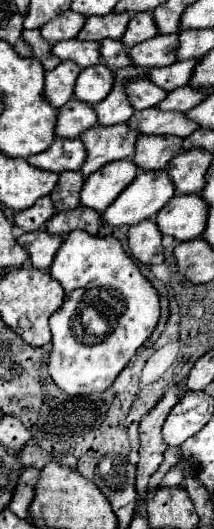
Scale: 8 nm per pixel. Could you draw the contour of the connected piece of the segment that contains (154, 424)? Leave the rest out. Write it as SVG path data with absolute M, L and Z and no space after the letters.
M179 385L167 387L159 403L141 419L139 425L139 465L137 465L137 495L139 495L139 505L145 505L147 501L147 491L149 491L149 479L151 475L159 469L163 461L163 453L167 449L163 437L161 437L161 427L173 409L173 405L181 399L183 389Z

